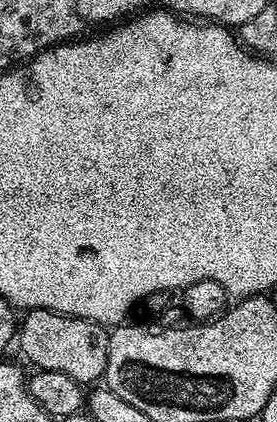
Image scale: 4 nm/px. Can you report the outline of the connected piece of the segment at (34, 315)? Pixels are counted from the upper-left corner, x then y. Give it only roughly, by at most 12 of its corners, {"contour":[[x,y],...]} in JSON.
{"contour":[[50,310],[19,322],[33,368],[104,379],[106,327]]}

